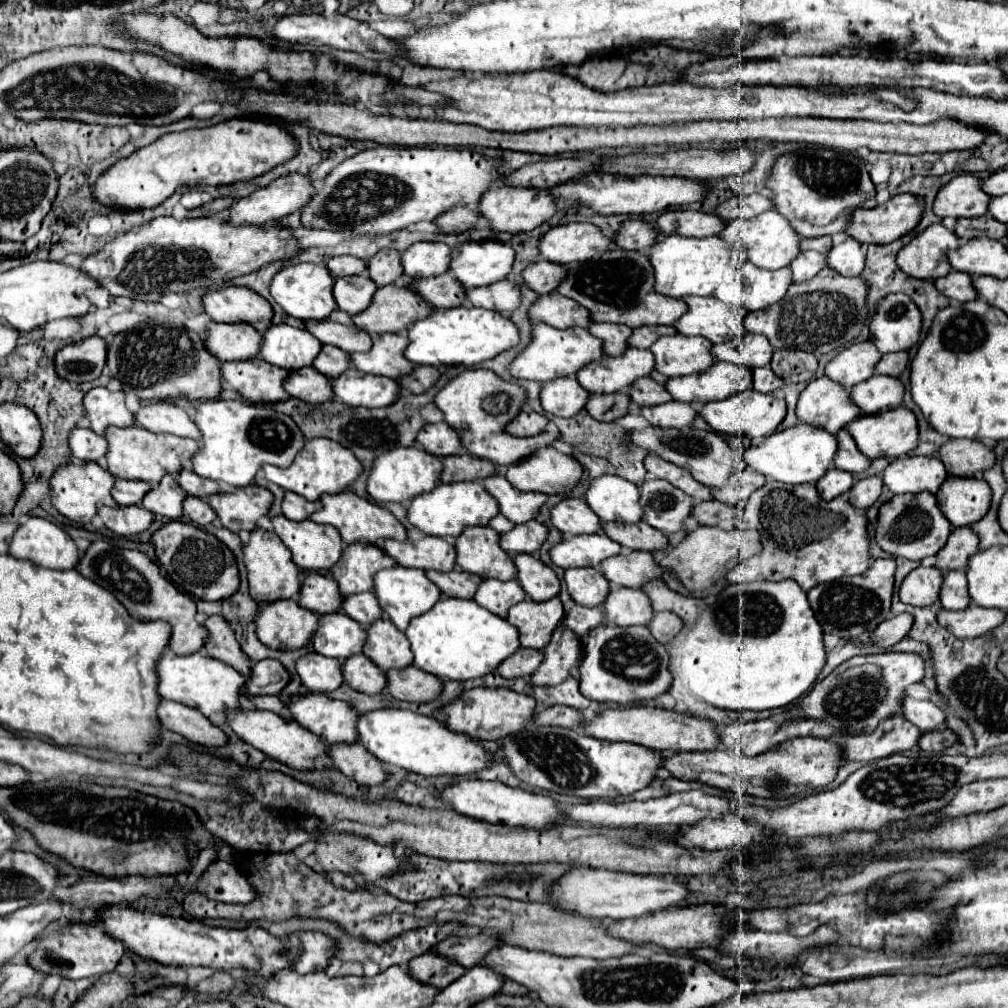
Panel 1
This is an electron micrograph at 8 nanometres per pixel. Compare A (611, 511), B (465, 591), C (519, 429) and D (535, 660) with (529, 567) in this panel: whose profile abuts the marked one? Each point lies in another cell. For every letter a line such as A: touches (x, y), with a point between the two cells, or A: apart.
A: apart
B: apart
C: apart
D: apart

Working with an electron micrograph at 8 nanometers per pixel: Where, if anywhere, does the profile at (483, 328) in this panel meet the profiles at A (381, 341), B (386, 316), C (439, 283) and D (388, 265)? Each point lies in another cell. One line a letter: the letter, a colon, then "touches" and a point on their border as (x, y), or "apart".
A: touches (405, 350)
B: touches (420, 319)
C: touches (450, 307)
D: apart

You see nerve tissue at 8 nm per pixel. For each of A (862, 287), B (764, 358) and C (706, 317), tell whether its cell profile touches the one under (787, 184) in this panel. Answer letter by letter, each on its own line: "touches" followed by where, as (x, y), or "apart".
A: apart
B: apart
C: apart

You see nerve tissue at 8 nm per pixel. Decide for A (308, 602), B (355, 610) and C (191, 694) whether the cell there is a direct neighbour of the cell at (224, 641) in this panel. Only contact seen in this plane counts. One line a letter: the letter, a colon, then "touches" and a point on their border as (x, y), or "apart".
A: apart
B: apart
C: touches (225, 663)

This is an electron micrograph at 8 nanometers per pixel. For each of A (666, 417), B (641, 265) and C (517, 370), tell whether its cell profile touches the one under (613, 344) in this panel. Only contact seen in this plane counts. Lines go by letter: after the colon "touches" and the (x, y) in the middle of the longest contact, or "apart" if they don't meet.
A: apart
B: touches (615, 323)
C: touches (600, 338)

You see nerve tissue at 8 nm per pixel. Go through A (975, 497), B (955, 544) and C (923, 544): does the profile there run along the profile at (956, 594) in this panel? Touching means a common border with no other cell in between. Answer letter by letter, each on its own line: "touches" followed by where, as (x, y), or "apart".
A: apart
B: touches (955, 569)
C: apart

